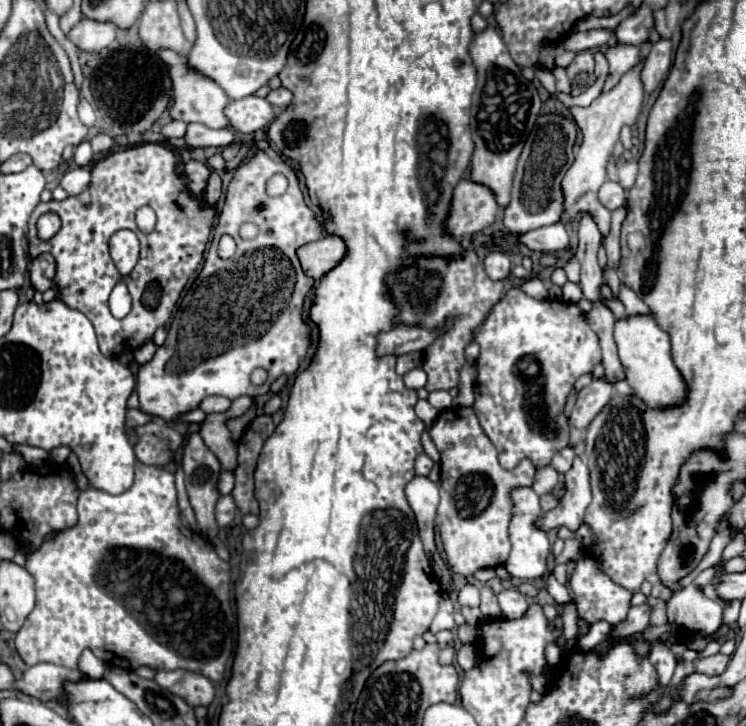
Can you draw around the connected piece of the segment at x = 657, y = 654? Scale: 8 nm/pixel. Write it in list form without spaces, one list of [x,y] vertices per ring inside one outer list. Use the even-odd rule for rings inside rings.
[[[655,642],[651,652],[650,661],[656,667],[659,683],[666,686],[675,671],[676,656],[661,642]]]

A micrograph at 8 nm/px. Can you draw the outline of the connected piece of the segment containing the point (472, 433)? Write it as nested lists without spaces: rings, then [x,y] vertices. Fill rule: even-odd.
[[[450,407],[442,411],[430,427],[430,435],[440,451],[442,463],[436,527],[442,537],[448,567],[470,579],[474,571],[500,567],[508,559],[508,521],[512,517],[510,491],[514,487],[530,487],[536,467],[530,461],[520,461],[512,471],[502,469],[496,447],[480,427],[472,407]]]

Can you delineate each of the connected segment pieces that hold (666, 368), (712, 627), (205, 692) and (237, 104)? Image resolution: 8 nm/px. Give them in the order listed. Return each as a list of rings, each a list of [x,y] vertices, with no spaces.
[[[626,315],[616,319],[614,339],[626,381],[640,399],[644,399],[650,407],[680,405],[686,399],[686,385],[670,355],[668,333],[664,333],[650,315]]]
[[[718,565],[708,567],[692,581],[692,585],[674,593],[674,597],[668,601],[670,625],[686,627],[688,631],[696,631],[700,635],[714,635],[722,627],[722,607],[712,605],[712,601],[698,589],[702,585],[716,583],[718,571]]]
[[[156,671],[154,681],[164,685],[170,693],[184,697],[192,707],[210,705],[214,699],[214,687],[204,675],[196,675],[190,671]]]
[[[248,95],[248,97],[242,97],[228,105],[226,117],[228,117],[232,129],[236,129],[242,135],[250,135],[258,129],[268,127],[272,123],[272,119],[276,117],[276,113],[274,113],[274,107],[266,99]]]

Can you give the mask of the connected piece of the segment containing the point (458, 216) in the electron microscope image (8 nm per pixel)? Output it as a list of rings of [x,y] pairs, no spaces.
[[[468,179],[460,181],[452,191],[452,213],[448,213],[448,233],[452,237],[470,237],[492,225],[500,207],[492,191]]]

